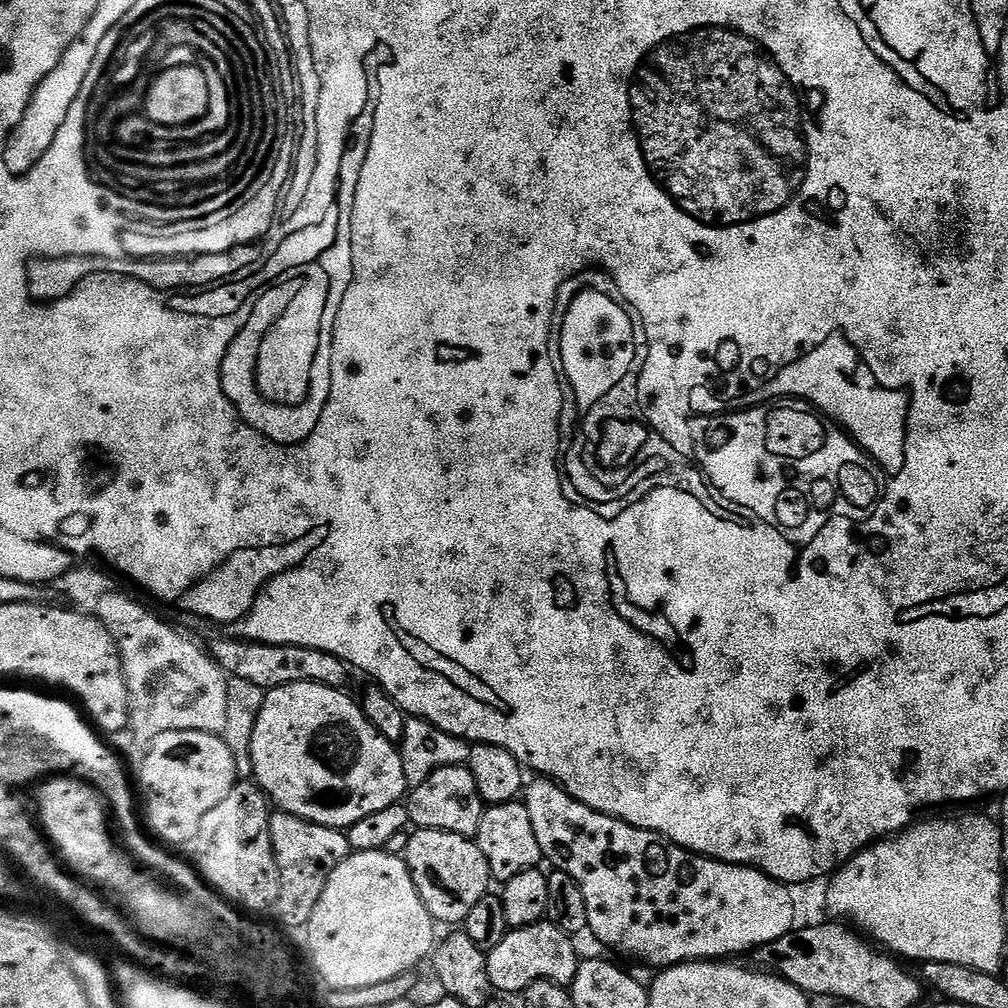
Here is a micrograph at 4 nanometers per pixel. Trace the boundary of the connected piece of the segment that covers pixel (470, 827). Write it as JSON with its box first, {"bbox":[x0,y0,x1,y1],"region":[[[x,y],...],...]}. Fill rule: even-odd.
{"bbox":[406,764,486,838],"region":[[[463,764],[434,770],[426,782],[407,793],[406,803],[413,829],[446,830],[450,834],[462,834],[469,838],[475,837],[486,807],[478,794],[478,782],[474,782],[474,774]]]}

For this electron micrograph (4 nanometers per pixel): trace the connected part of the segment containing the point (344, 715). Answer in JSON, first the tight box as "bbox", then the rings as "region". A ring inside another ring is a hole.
{"bbox":[252,682,409,830],"region":[[[298,682],[297,684],[287,684],[281,688],[273,688],[265,695],[262,714],[258,714],[258,726],[254,726],[254,738],[252,739],[252,776],[255,783],[260,785],[260,789],[264,791],[264,795],[268,797],[269,801],[281,812],[289,812],[298,818],[314,822],[318,826],[341,830],[354,826],[354,822],[376,813],[377,810],[386,810],[386,806],[394,806],[401,803],[409,791],[409,786],[406,782],[406,770],[402,766],[399,747],[388,741],[368,721],[363,708],[360,707],[355,699],[351,700],[347,696],[348,694],[347,691],[339,688],[322,686],[314,682]]]}

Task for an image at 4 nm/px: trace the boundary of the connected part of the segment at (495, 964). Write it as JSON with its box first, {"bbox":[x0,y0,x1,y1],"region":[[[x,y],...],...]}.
{"bbox":[487,922,582,994],"region":[[[541,922],[509,930],[506,938],[487,952],[488,973],[493,989],[500,992],[516,992],[523,994],[531,984],[539,980],[549,980],[555,984],[571,985],[578,974],[578,966],[582,959],[576,953],[573,937],[558,930],[558,926]]]}

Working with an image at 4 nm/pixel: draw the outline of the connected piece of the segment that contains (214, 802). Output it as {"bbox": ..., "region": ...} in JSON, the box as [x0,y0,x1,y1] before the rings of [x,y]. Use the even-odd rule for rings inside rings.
{"bbox":[140,730,238,845],"region":[[[174,730],[170,734],[158,734],[152,744],[147,745],[144,765],[140,768],[140,788],[144,791],[142,808],[148,811],[146,824],[152,827],[152,832],[165,845],[188,844],[195,841],[198,826],[202,826],[202,818],[230,794],[230,790],[238,782],[234,754],[230,754],[230,746],[226,746],[223,735],[215,736],[198,730]]]}

